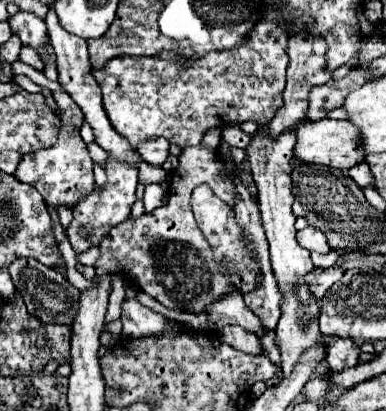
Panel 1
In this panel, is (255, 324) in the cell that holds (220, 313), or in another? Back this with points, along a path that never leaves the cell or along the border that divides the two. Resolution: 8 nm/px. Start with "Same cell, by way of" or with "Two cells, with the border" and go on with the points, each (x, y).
Same cell, by way of (238, 312)

